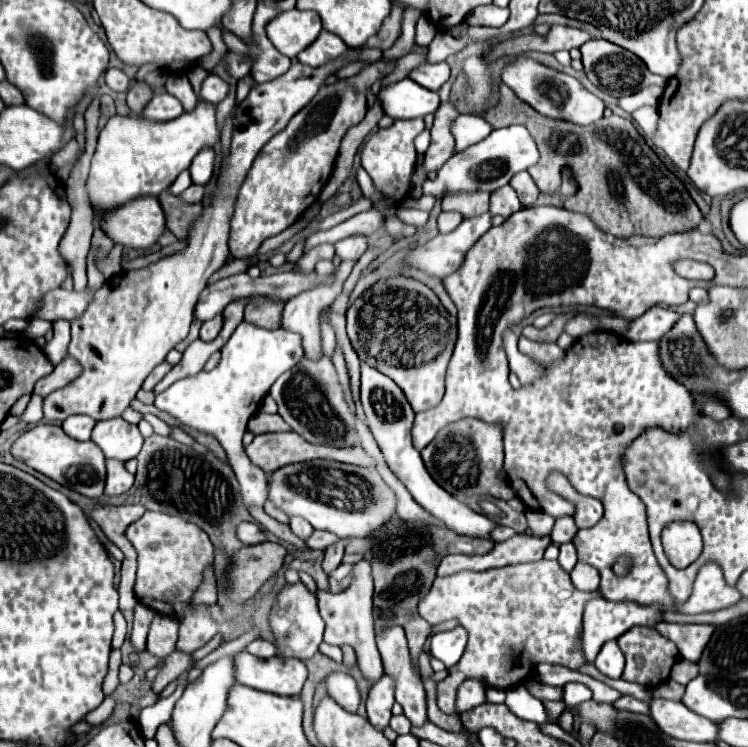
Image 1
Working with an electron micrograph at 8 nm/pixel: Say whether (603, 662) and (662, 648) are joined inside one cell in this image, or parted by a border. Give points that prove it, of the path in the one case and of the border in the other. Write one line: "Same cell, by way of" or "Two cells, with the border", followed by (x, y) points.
Two cells, with the border (617, 641), (617, 644), (619, 645), (621, 652), (623, 652), (626, 660), (625, 669), (623, 670), (621, 678)

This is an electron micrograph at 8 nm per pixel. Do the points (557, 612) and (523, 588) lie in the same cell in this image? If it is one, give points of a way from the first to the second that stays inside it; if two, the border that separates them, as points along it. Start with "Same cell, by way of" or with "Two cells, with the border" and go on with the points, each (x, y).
Same cell, by way of (540, 600)

